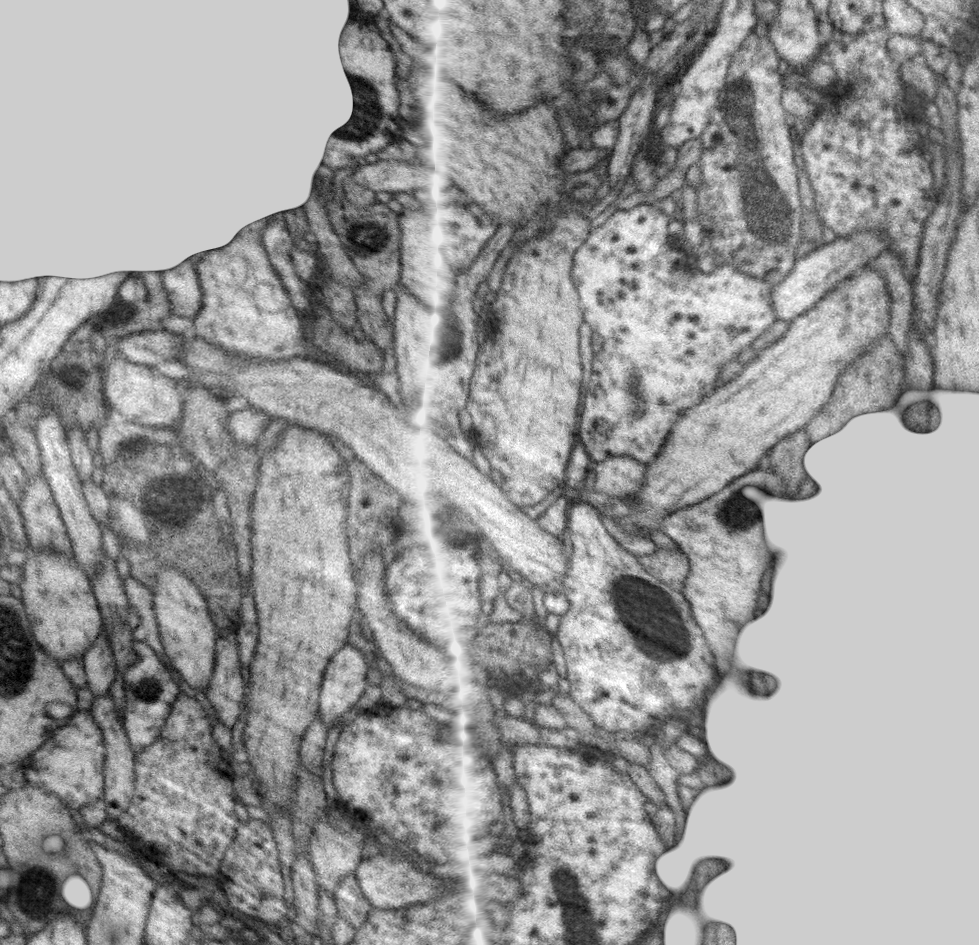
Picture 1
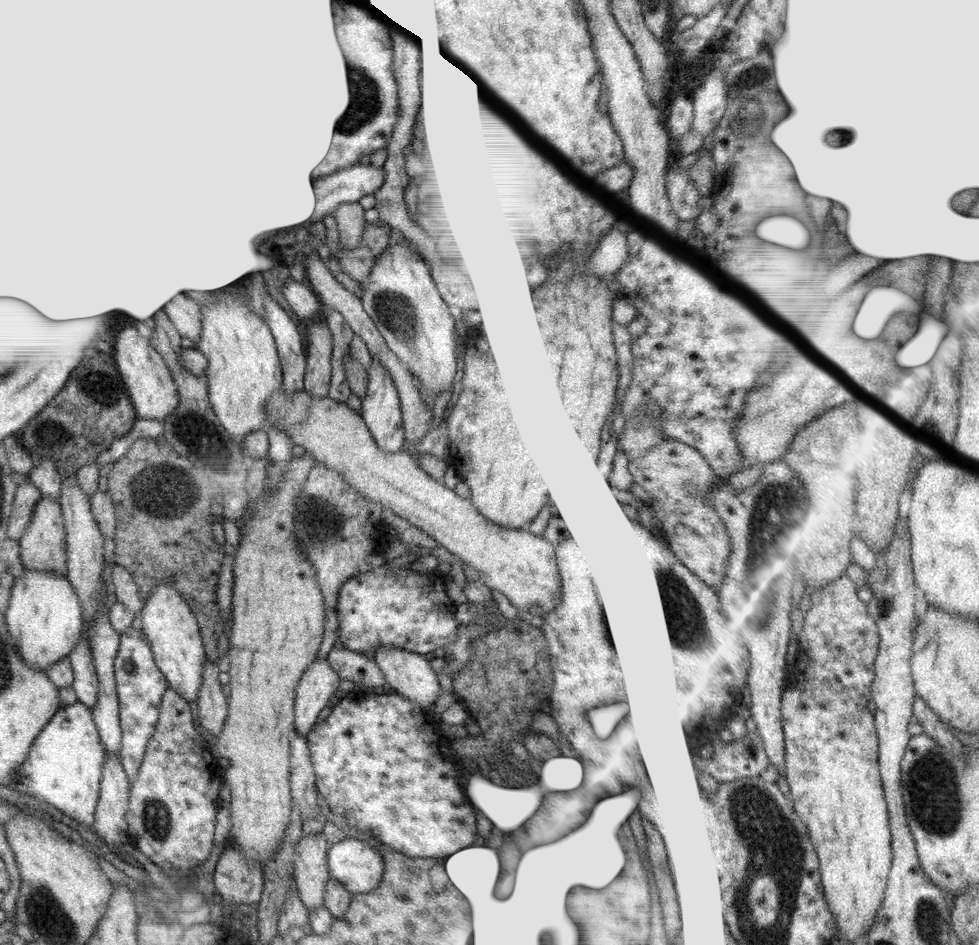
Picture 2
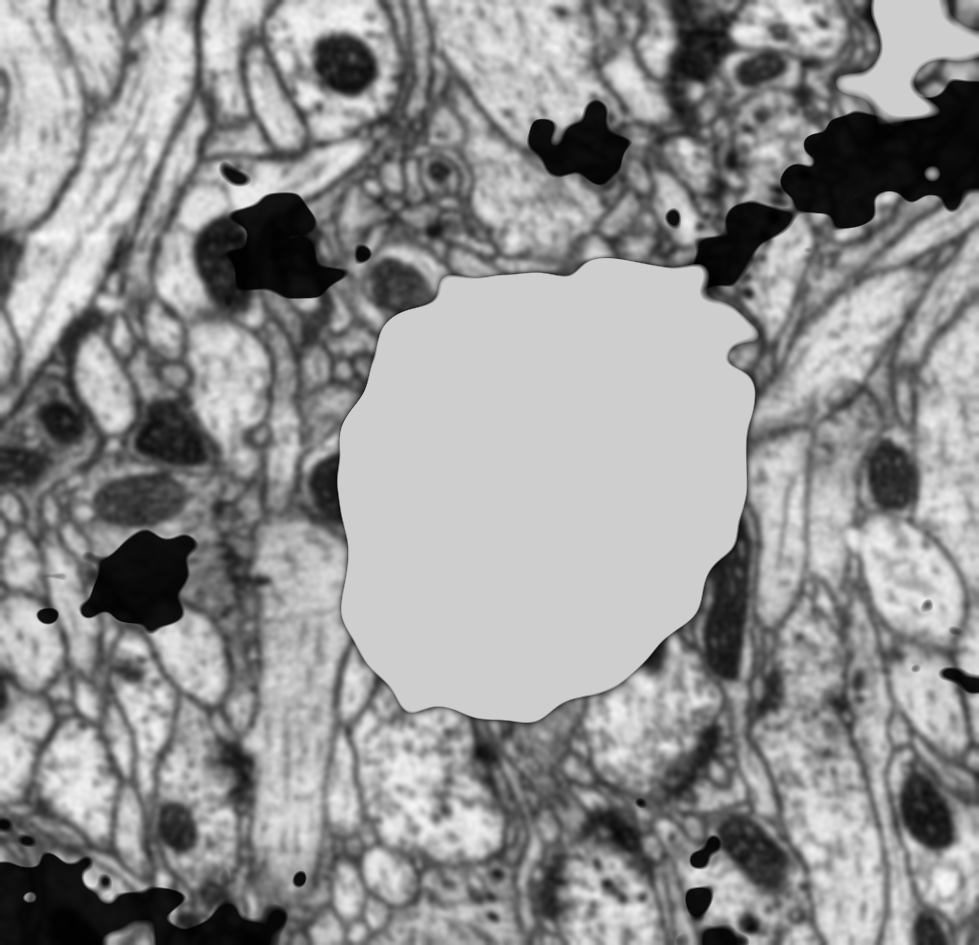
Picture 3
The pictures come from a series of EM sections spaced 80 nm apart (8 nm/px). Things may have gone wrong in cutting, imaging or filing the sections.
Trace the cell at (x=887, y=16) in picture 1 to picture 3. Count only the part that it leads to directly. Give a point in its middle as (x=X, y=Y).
(x=960, y=69)

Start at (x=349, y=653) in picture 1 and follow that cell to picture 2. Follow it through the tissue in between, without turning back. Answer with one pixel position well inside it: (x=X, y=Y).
(x=319, y=683)

